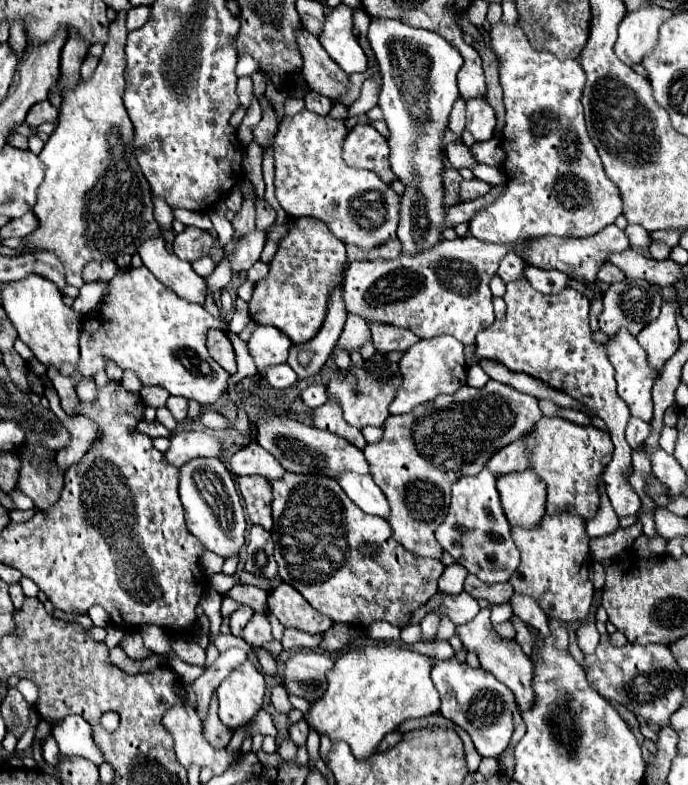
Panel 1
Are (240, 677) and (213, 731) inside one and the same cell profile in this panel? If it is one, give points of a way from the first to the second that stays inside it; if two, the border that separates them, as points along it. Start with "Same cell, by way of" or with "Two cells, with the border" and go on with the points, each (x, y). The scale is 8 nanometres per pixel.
Two cells, with the border (216, 690), (217, 698), (219, 700), (219, 718), (225, 726), (229, 727), (233, 731)

